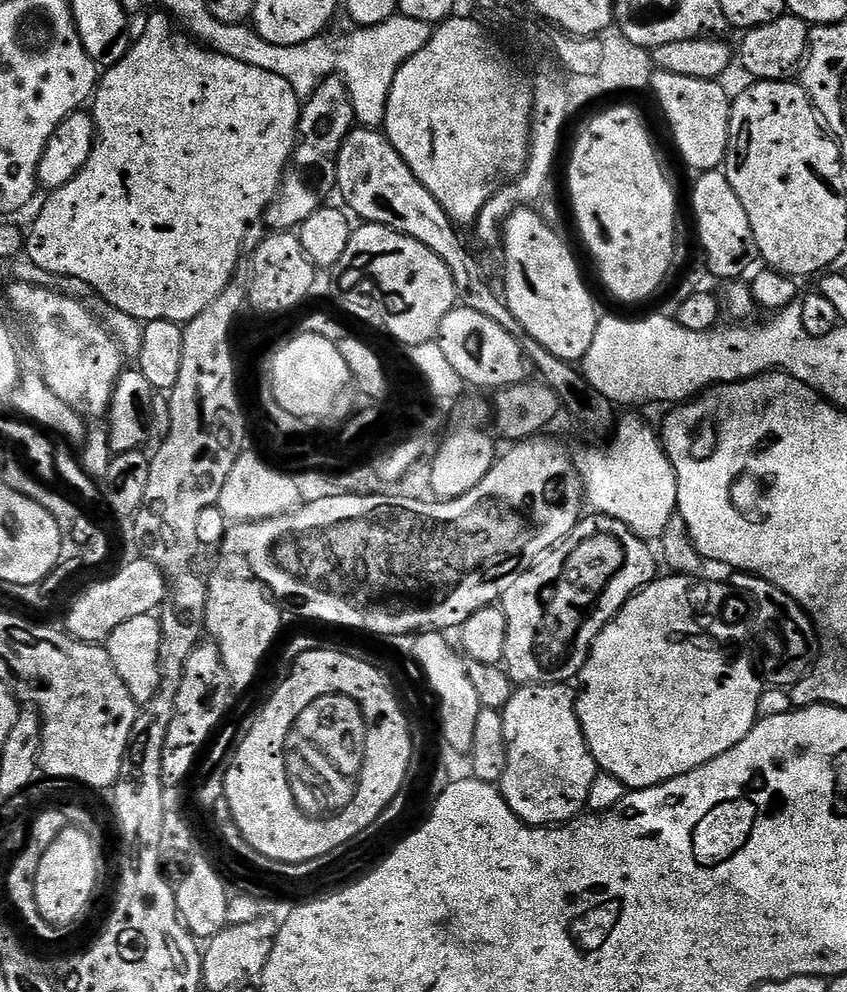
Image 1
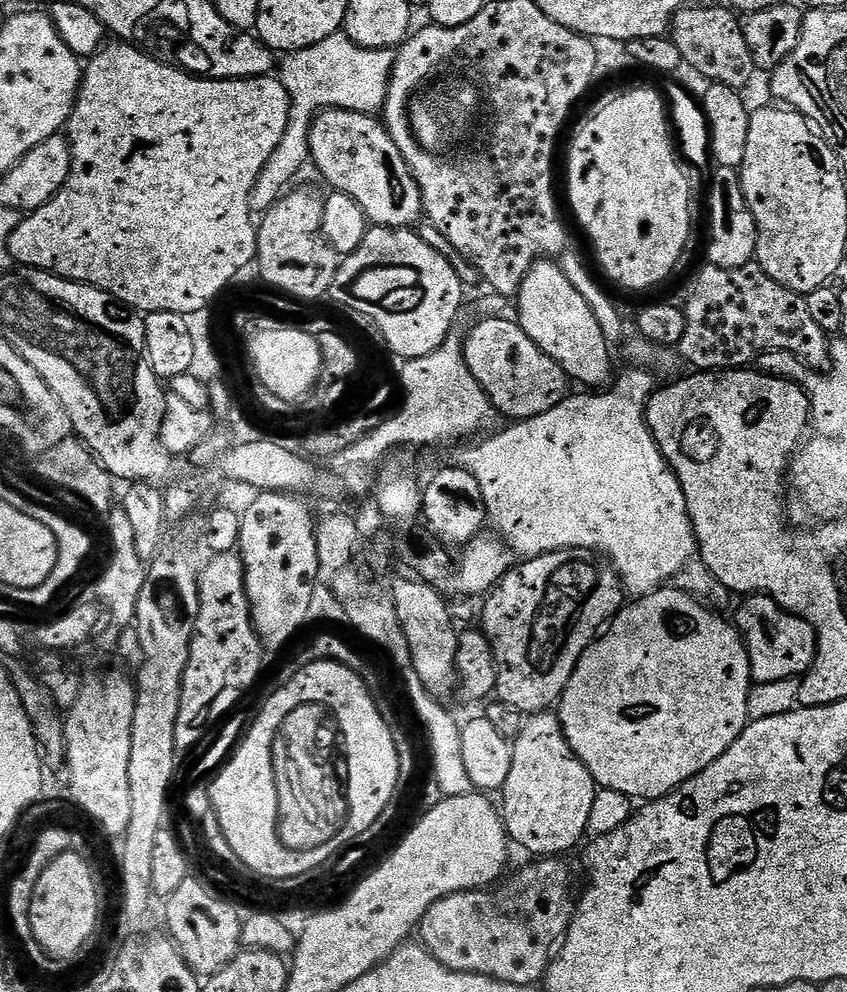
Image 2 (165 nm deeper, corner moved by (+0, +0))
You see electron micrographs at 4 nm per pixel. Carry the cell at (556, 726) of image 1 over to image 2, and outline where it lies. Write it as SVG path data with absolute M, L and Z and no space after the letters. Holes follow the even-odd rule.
M555 711L529 715L524 721L524 727L511 741L511 745L512 765L502 789L502 815L509 841L513 845L521 844L526 851L533 852L532 856L536 858L563 857L566 854L563 852L570 851L580 839L585 839L590 810L594 807L594 798L598 791L596 779L574 754Z

